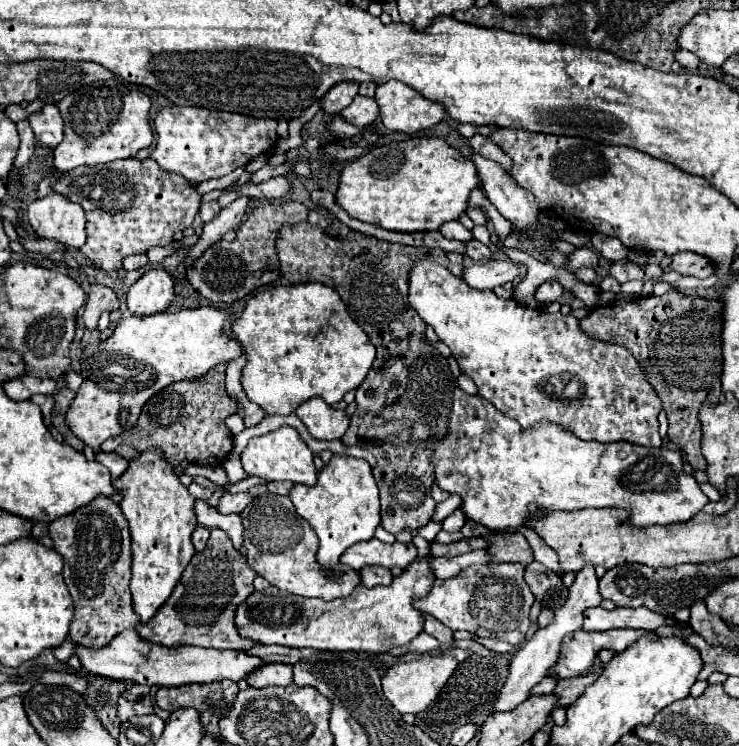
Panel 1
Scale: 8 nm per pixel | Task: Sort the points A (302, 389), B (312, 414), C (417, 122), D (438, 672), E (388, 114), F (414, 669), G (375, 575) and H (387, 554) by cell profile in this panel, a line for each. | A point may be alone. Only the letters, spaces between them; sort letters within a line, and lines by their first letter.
A
B
C E
D F
G
H

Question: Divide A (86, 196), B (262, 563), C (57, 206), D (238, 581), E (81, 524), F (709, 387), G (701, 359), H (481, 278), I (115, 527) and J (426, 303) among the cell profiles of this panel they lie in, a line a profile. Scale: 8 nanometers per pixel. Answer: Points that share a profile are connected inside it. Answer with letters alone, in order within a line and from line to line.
A
B
C
D
E I
F G
H
J

